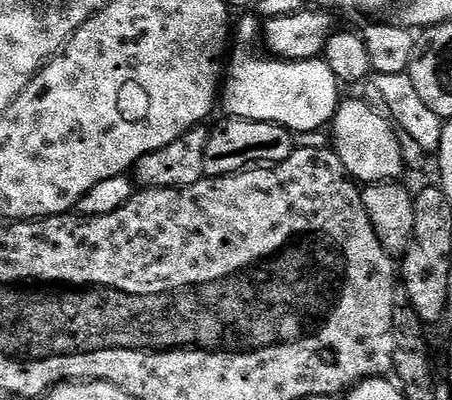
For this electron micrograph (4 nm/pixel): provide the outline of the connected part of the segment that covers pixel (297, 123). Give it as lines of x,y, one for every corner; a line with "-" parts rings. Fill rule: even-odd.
250,50
236,51
234,59
232,54
220,90
221,109
223,106
231,118
280,124
299,135
321,126
329,127
340,105
340,83
332,68
328,68
324,60
287,62
273,56
265,57
257,58

